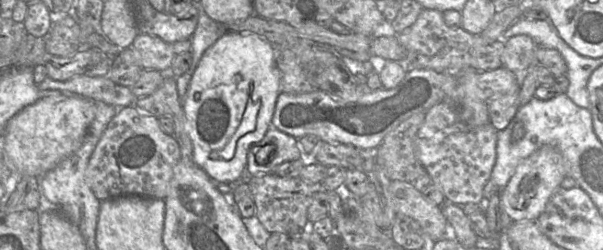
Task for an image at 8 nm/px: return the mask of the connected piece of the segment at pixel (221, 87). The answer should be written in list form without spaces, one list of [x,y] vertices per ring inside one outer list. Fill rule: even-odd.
[[[226,31],[202,55],[190,80],[182,106],[185,114],[185,130],[193,145],[193,161],[206,172],[216,184],[234,186],[241,178],[246,179],[247,154],[252,145],[261,141],[271,127],[277,97],[281,90],[281,73],[276,66],[277,49],[265,38],[254,33]],[[248,99],[260,101],[256,127],[240,137],[236,146],[231,138],[239,127]]]

